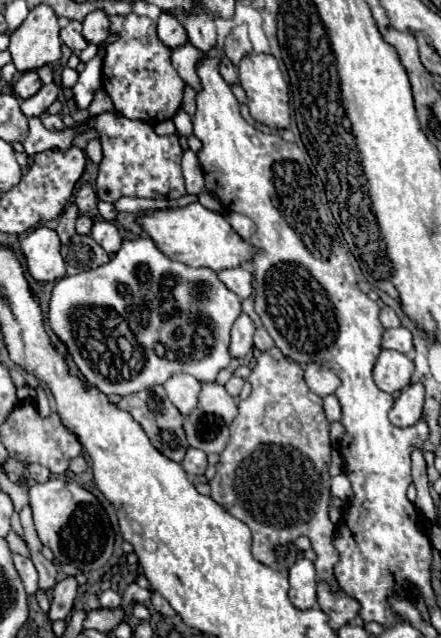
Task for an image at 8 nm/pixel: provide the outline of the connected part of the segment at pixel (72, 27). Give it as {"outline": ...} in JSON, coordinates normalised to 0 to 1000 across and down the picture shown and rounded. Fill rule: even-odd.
{"outline":[[[161,31],[143,47],[138,47],[138,63],[147,72],[156,72],[170,85],[179,85],[184,78],[197,75],[197,63],[184,53],[184,34]]]}

